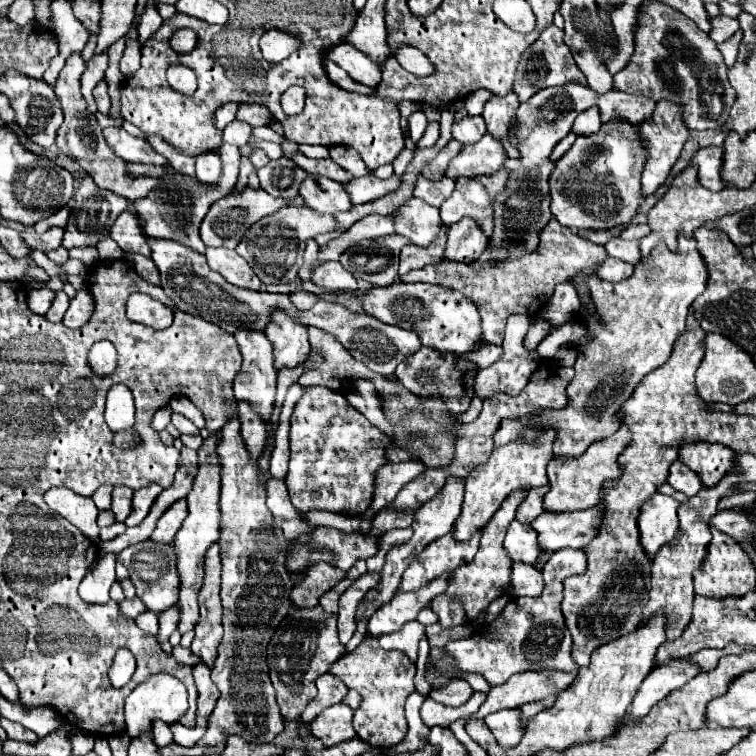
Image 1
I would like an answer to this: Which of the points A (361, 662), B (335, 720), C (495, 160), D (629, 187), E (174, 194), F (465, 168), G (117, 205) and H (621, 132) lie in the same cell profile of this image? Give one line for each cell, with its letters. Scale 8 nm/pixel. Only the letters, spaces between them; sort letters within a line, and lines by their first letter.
A
B
C F
D H
E
G

